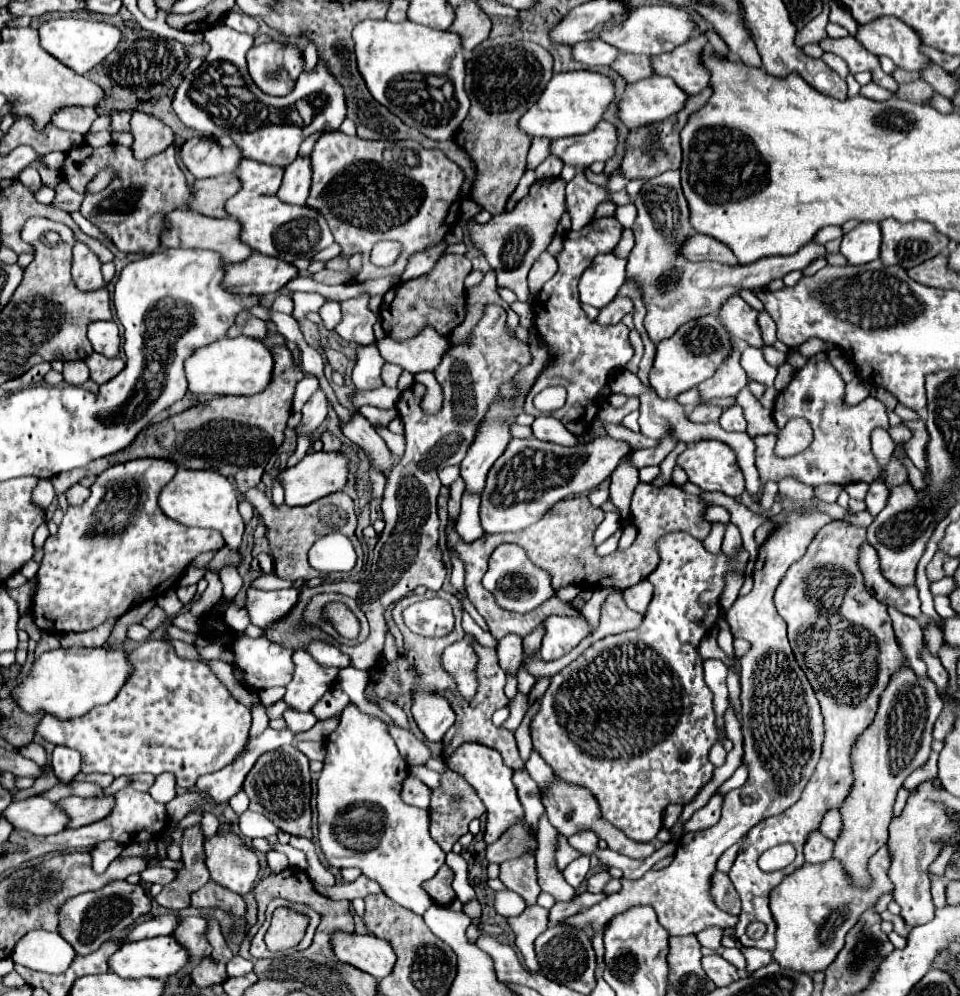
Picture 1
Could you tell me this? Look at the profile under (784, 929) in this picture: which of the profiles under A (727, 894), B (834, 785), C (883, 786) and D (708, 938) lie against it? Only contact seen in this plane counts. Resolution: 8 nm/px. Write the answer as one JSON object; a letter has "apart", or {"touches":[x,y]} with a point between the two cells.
{"A":"apart","B":{"touches":[769,907]},"C":{"touches":[868,870]},"D":"apart"}

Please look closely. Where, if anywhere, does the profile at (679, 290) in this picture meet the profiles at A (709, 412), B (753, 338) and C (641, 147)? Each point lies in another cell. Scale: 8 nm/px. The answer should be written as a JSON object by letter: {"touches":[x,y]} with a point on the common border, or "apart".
{"A":"apart","B":{"touches":[725,301]},"C":{"touches":[661,173]}}

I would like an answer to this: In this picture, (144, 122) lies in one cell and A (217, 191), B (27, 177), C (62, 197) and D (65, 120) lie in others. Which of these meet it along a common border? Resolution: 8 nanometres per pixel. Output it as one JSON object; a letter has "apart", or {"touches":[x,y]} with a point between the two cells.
{"A":"apart","B":"apart","C":"apart","D":"apart"}

